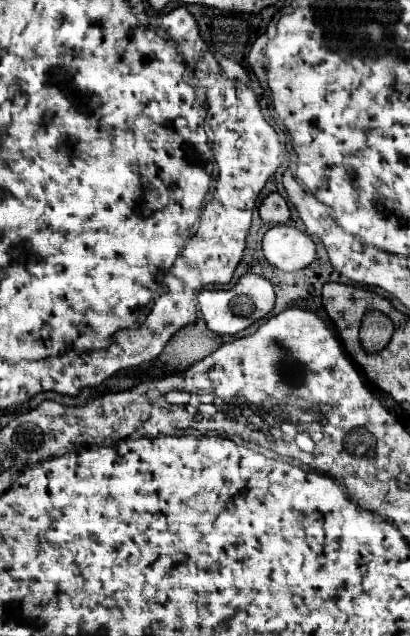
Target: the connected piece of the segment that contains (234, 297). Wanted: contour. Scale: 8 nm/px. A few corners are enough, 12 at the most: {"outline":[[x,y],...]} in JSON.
{"outline":[[244,274],[230,290],[204,290],[212,332],[234,336],[274,308],[270,280]]}

